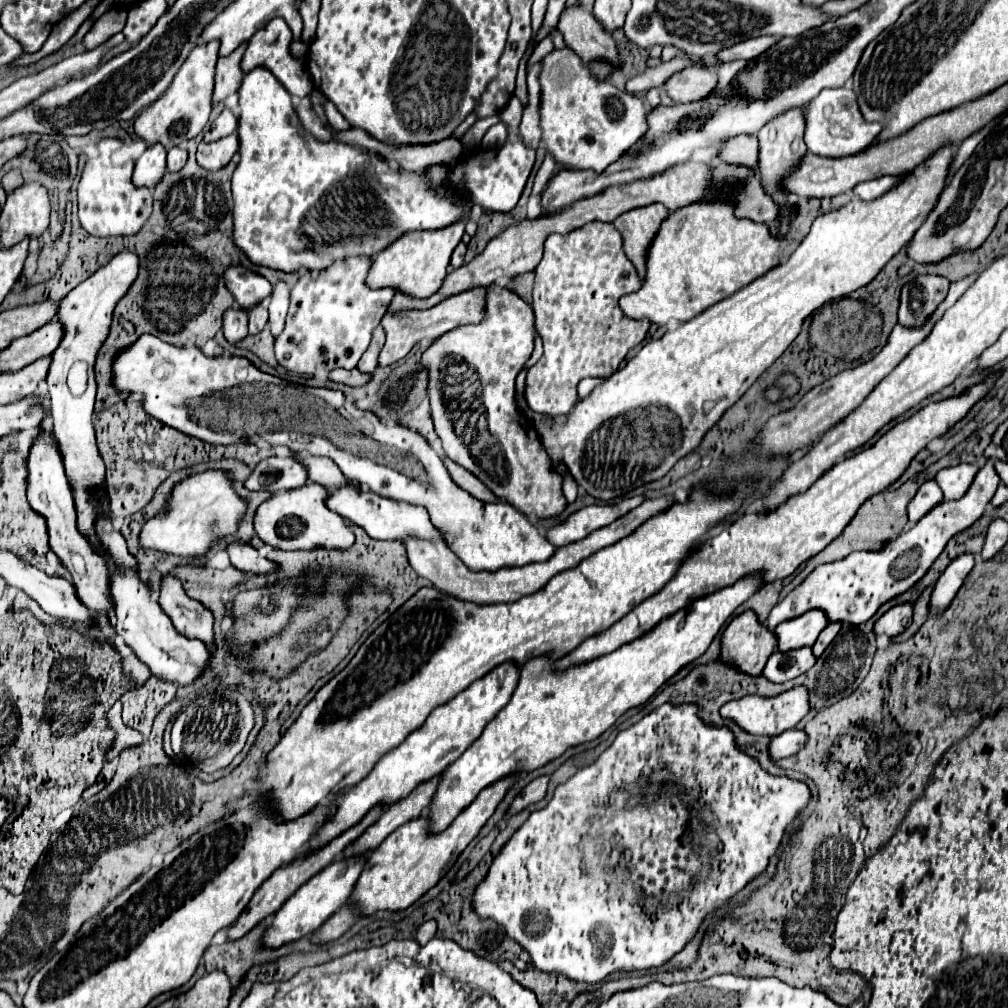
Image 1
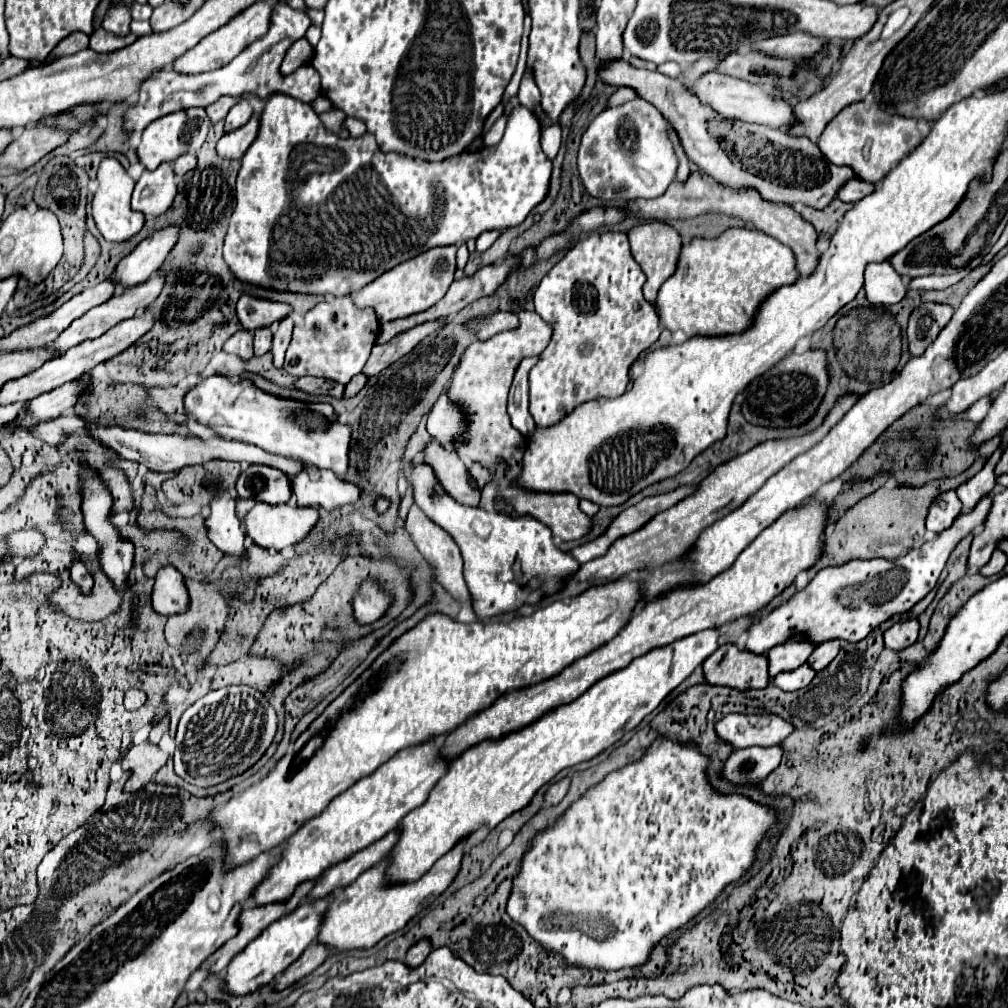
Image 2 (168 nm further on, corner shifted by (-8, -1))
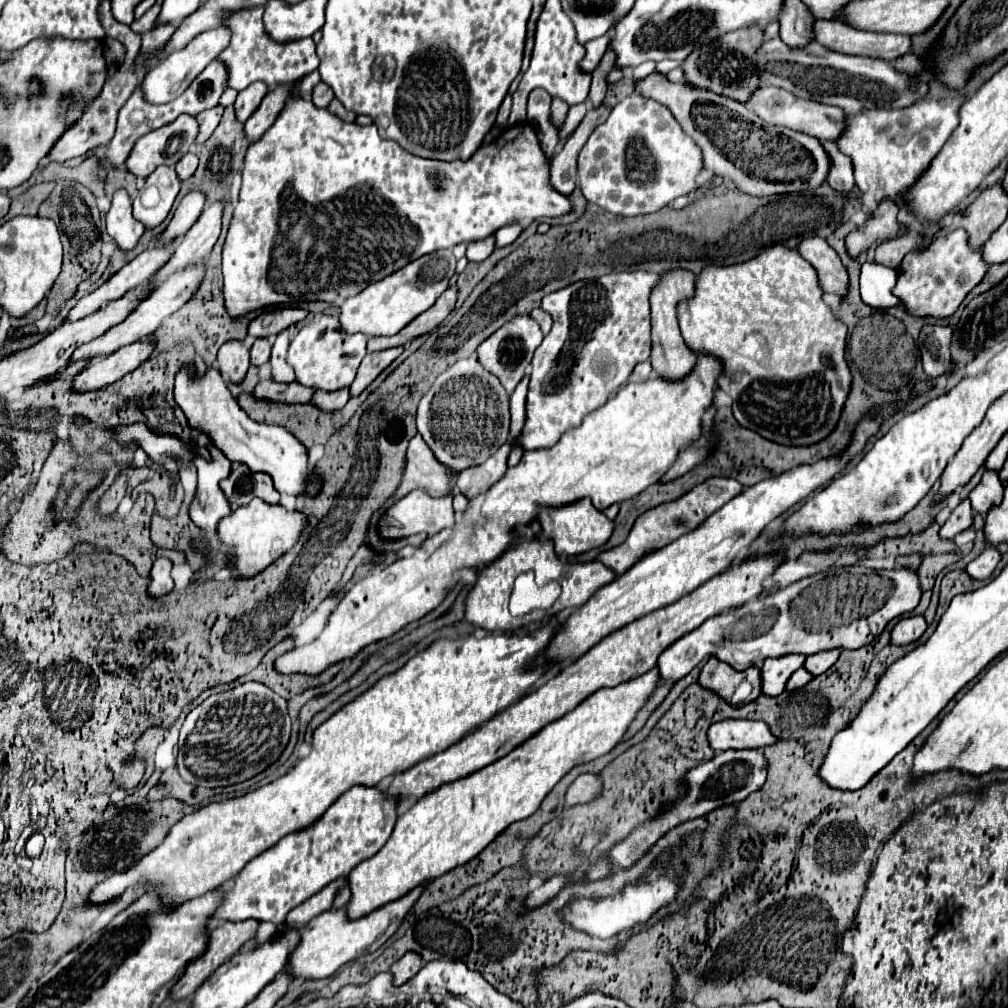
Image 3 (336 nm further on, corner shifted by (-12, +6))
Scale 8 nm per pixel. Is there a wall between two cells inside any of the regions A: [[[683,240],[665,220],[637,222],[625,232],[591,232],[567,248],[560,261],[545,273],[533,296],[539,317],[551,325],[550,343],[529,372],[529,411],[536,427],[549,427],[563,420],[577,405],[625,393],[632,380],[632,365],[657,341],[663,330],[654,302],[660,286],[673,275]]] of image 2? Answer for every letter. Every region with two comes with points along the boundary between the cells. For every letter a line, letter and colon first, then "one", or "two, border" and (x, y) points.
A: two, border (626, 233), (631, 255), (645, 275), (645, 281), (642, 285), (643, 296), (653, 303)

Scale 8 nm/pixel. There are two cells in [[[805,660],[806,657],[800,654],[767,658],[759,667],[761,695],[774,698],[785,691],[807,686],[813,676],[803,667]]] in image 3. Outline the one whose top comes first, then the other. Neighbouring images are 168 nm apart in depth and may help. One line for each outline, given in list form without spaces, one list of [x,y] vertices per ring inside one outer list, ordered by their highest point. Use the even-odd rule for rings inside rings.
[[[788,654],[787,657],[767,658],[759,667],[761,695],[776,697],[785,692],[786,683],[798,668],[803,667],[806,657]]]
[[[800,667],[796,672],[793,672],[792,676],[788,679],[785,691],[798,690],[803,686],[807,686],[808,682],[810,682],[812,678],[812,674],[810,674],[804,667]]]

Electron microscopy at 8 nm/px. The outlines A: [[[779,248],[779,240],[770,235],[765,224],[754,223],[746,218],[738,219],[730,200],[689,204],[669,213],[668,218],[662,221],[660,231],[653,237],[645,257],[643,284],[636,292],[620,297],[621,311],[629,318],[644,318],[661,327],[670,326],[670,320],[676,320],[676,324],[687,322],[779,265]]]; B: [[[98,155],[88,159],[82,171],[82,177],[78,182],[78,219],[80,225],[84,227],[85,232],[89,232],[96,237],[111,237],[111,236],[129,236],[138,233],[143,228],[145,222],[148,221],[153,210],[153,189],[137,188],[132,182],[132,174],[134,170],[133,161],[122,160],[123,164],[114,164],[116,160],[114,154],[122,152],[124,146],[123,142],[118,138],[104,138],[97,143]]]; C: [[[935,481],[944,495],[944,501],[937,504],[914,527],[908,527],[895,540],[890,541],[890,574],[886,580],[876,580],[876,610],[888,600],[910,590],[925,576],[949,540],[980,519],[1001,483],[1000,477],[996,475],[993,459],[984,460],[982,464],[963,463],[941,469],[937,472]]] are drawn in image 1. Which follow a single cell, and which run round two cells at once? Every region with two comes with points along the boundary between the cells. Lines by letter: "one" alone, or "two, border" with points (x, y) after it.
A: one
B: one
C: two, border (981, 464), (969, 487), (960, 497), (944, 500)

